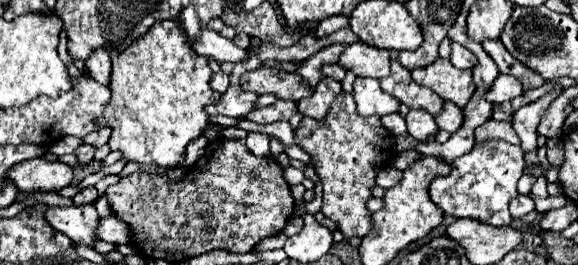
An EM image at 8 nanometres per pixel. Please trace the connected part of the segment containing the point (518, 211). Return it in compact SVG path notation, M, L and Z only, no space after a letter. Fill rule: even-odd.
M517 196L517 198L511 200L509 208L511 208L511 216L513 216L515 220L519 220L519 218L523 218L525 214L533 212L533 210L535 210L535 204L533 204L533 200L531 200L529 196Z

